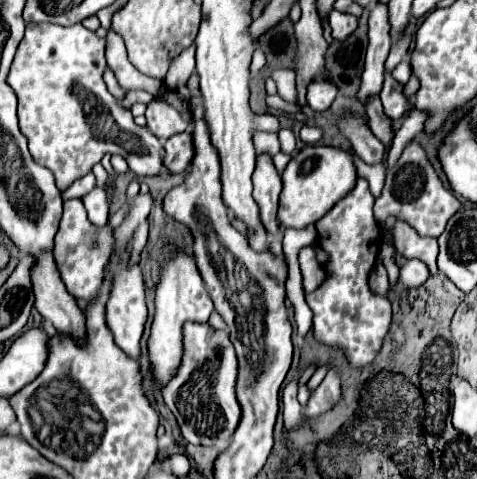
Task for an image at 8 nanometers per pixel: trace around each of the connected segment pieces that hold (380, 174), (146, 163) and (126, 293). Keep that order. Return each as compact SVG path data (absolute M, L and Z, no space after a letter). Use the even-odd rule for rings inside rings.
M348 149L348 151L350 151L350 155L354 155L354 165L356 165L358 175L364 177L364 179L370 183L370 191L372 191L372 195L378 197L380 191L382 191L382 187L384 187L386 169L384 169L380 163L376 163L376 165L368 165L368 163L364 163L352 149Z
M26 23L24 39L18 45L7 77L8 85L18 97L20 129L28 139L32 159L54 173L56 187L62 191L76 179L90 173L92 167L100 163L104 153L122 155L138 177L154 177L164 167L164 147L160 151L160 141L146 127L138 127L132 121L132 113L122 109L118 99L108 93L102 81L102 73L106 69L104 47L106 39L96 37L94 31L88 31L80 23L72 27L60 27L54 23Z
M130 249L124 251L124 257L120 261L120 267L116 271L116 279L112 283L112 291L110 291L110 299L106 303L106 321L108 327L114 335L116 345L130 355L132 359L140 359L140 339L144 333L144 325L148 319L148 307L144 301L144 281L142 281L142 271L140 267L128 267L128 257L130 257Z

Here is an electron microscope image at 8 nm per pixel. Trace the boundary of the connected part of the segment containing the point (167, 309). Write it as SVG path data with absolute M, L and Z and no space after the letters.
M176 255L176 259L172 259L162 269L160 283L156 289L156 317L152 323L152 335L148 339L150 361L154 365L154 375L156 375L158 387L164 387L172 379L176 367L180 365L184 321L206 323L212 309L214 309L214 303L210 301L210 295L204 287L204 281L200 277L200 271L198 271L194 259L186 257L186 255Z

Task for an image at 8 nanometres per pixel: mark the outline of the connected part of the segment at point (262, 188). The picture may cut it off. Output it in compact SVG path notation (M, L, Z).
M260 153L256 157L256 171L252 175L254 181L254 199L260 207L260 219L268 233L278 231L276 209L278 209L278 195L282 191L280 173L272 163L272 155Z

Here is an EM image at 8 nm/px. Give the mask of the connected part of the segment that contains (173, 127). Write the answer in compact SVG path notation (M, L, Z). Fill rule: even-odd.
M152 101L148 105L148 111L146 111L146 127L158 137L158 139L170 139L172 135L176 133L182 133L188 123L182 119L182 115L172 109L170 105L166 103L160 103L160 101Z

